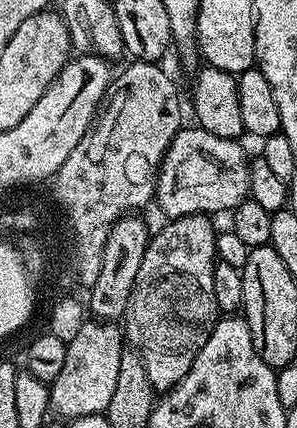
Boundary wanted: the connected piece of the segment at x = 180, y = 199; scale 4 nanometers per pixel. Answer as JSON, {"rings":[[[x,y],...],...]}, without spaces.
{"rings":[[[183,126],[171,138],[171,142],[165,151],[165,157],[161,160],[161,167],[157,169],[157,190],[155,204],[161,207],[165,218],[179,216],[199,216],[202,214],[214,214],[213,212],[232,213],[249,196],[249,165],[250,157],[245,157],[245,152],[240,148],[237,140],[219,138],[199,126]]]}

